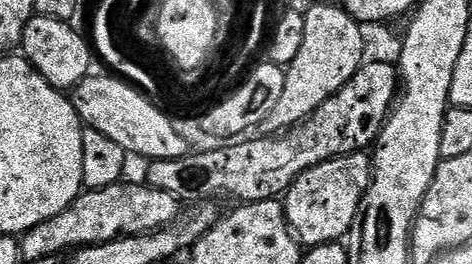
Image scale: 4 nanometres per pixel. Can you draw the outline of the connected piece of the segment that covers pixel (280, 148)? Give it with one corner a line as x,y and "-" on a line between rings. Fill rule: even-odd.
367,61
350,79
350,83
343,85
314,116
303,121
279,135
259,135
253,141
236,139
231,143
220,143
217,149
204,149
201,153
189,152
187,157
178,159
162,159
153,161
147,167
146,183
151,189
166,191
166,195
174,195
181,203
208,203
221,193
224,197
233,197
233,202
247,203
249,201
271,201
279,198
292,186
310,167
318,167
335,157
348,157
375,146
384,124
388,122
388,114
392,112
398,100
398,69
390,62

